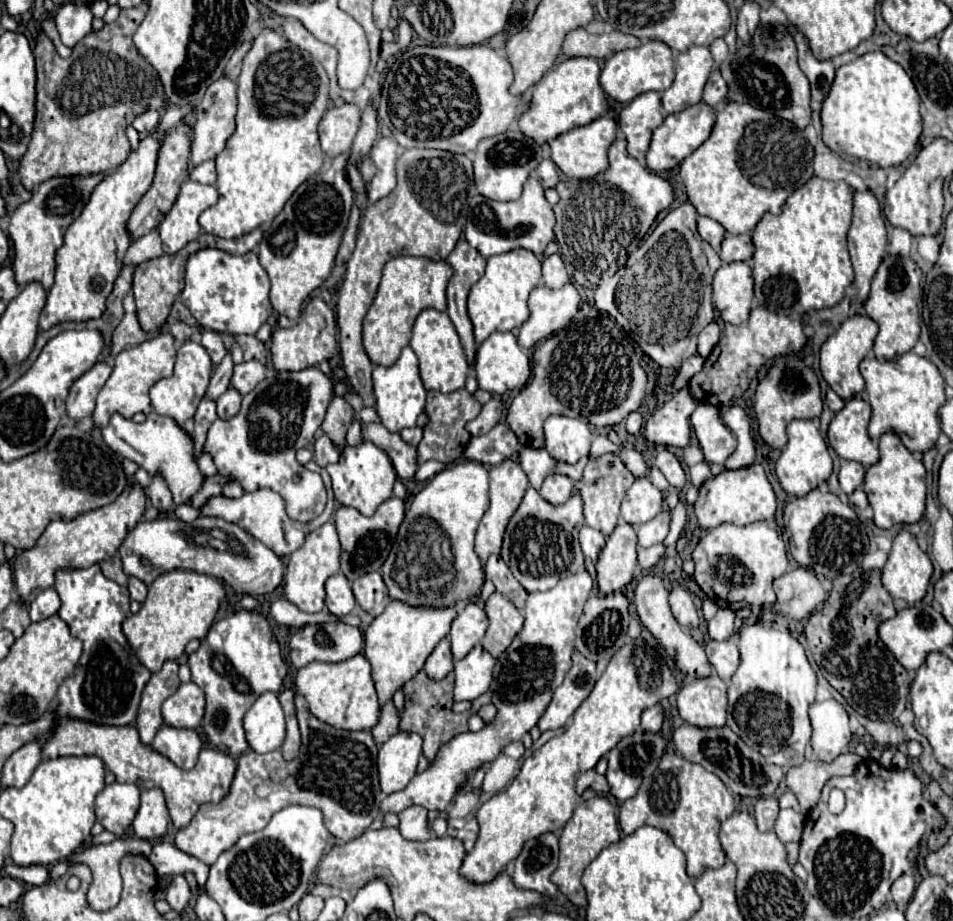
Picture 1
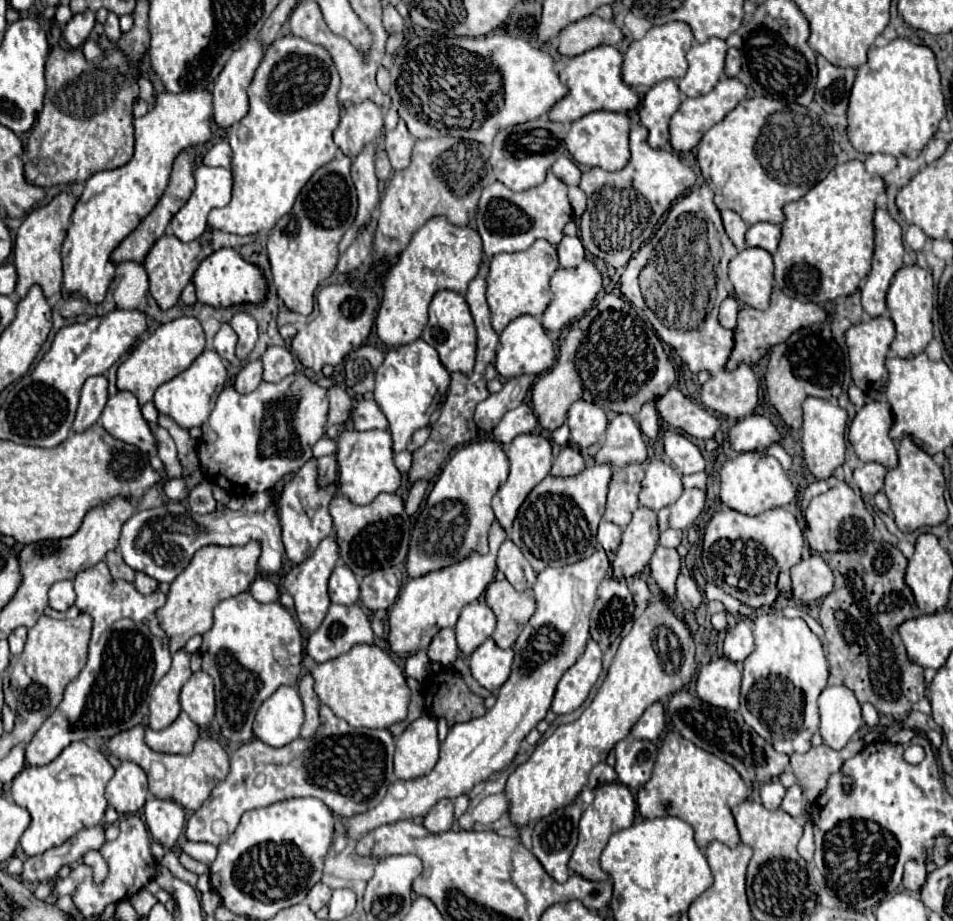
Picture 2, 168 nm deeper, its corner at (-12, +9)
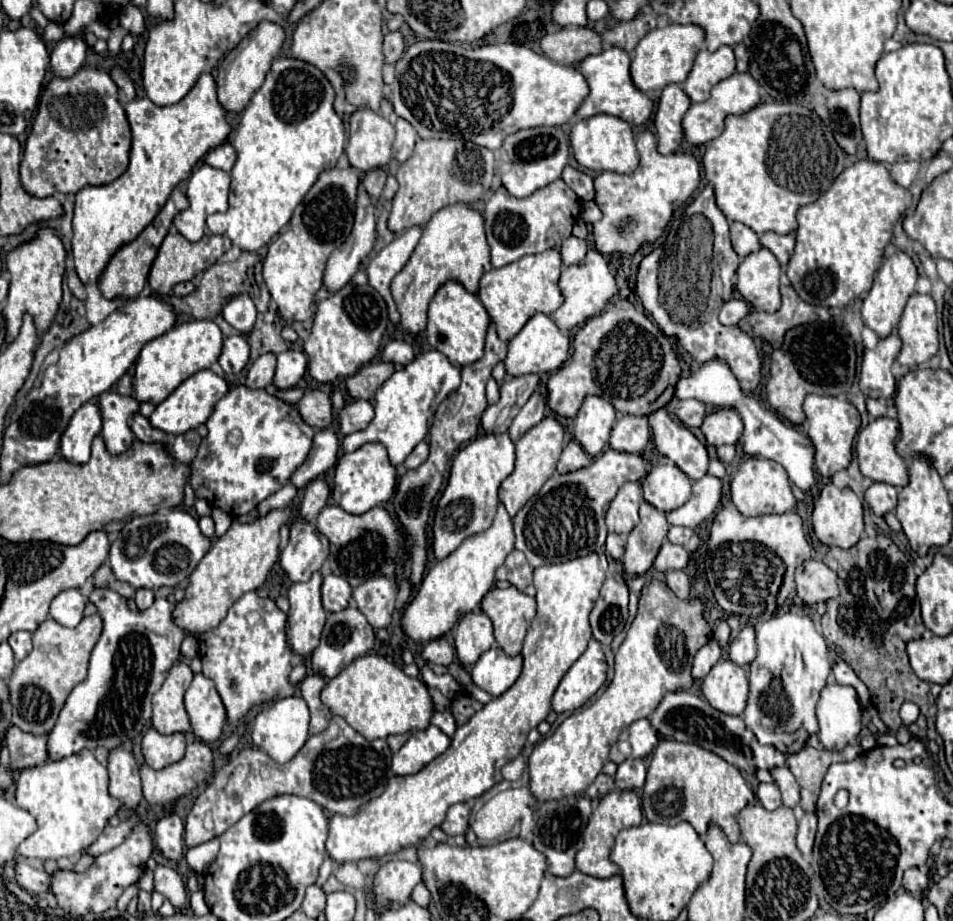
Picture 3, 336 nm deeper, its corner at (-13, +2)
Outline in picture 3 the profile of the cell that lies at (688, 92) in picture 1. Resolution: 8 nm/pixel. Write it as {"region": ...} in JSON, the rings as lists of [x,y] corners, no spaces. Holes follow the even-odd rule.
{"region":[[[720,47],[716,51],[698,51],[694,67],[684,83],[684,93],[696,103],[706,101],[716,83],[730,77],[736,69],[732,47]]]}

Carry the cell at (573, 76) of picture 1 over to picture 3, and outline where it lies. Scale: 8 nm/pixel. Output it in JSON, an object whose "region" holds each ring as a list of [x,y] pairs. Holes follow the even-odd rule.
{"region":[[[618,47],[604,49],[600,55],[590,55],[580,63],[580,73],[586,79],[590,93],[576,111],[576,119],[586,119],[598,113],[608,113],[620,117],[632,125],[642,125],[652,115],[652,101],[646,93],[638,91],[630,79],[630,59],[626,51]]]}

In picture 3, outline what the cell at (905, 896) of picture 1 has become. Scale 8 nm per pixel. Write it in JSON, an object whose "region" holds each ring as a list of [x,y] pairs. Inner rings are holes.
{"region":[[[912,867],[904,873],[904,889],[914,893],[914,895],[922,895],[928,887],[928,873],[920,871],[918,867]]]}

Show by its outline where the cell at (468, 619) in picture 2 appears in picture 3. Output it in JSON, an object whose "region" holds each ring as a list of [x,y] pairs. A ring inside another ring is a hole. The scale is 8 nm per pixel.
{"region":[[[466,613],[456,629],[454,647],[462,665],[474,665],[478,657],[494,645],[492,621],[484,613]]]}

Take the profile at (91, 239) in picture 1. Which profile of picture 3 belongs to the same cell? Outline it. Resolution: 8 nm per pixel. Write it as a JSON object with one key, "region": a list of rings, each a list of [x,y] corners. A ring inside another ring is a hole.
{"region":[[[208,73],[198,79],[180,103],[160,107],[144,97],[124,103],[124,109],[132,129],[132,153],[126,173],[108,185],[88,185],[80,189],[74,201],[72,255],[76,273],[84,285],[100,279],[114,251],[134,241],[152,223],[172,189],[188,179],[204,153],[222,145],[230,133],[226,111],[216,99],[216,83]]]}

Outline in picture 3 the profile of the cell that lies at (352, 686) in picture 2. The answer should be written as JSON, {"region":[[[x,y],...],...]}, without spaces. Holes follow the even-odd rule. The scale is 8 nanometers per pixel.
{"region":[[[362,655],[326,683],[320,695],[332,715],[344,717],[366,739],[386,739],[388,735],[426,729],[432,717],[432,699],[420,679],[408,677],[398,665],[382,655]]]}

